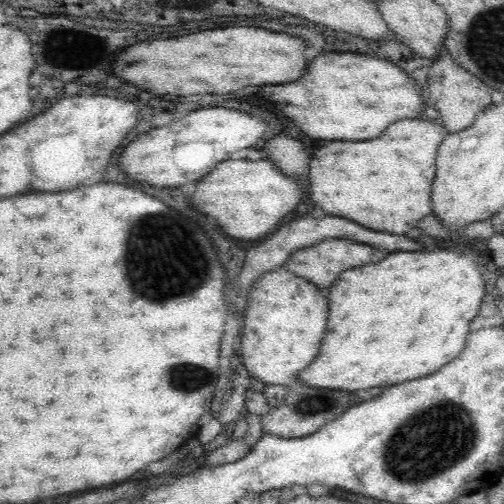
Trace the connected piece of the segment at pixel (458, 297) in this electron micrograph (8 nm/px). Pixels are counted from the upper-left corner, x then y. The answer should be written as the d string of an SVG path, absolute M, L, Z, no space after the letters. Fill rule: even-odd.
M471 247L466 248L466 252L394 252L376 264L342 272L328 294L330 316L320 354L308 368L298 372L296 380L314 388L357 394L362 388L391 387L404 380L428 376L464 349L470 332L468 324L478 314L487 293L484 288L490 269L486 253Z

